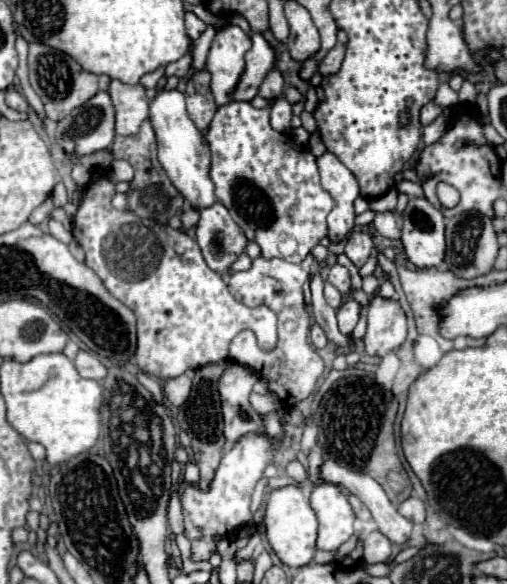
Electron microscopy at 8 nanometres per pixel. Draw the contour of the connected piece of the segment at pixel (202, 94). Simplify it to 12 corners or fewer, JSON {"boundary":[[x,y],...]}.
{"boundary":[[196,71],[186,85],[188,117],[204,131],[216,103],[210,73]]}

